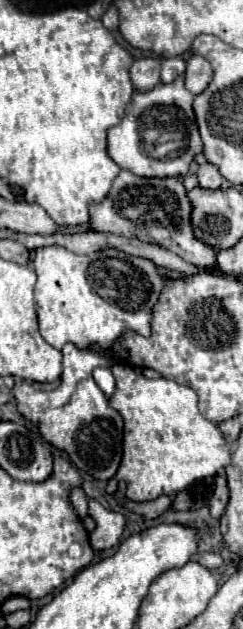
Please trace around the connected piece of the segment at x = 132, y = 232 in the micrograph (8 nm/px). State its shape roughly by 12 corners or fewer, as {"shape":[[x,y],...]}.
{"shape":[[120,170],[90,204],[94,232],[158,244],[196,266],[216,250],[192,234],[180,178]]}

